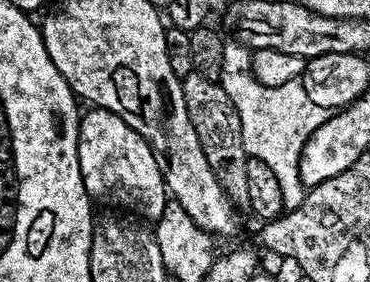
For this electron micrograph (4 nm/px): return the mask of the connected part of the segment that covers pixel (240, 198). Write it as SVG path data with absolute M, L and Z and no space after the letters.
M195 71L186 75L181 80L180 86L186 99L186 111L190 111L190 123L194 123L194 131L198 131L198 143L202 143L206 163L210 163L210 169L214 171L218 183L222 183L224 192L233 202L247 202L246 167L250 158L242 143L242 119L230 95L226 95L219 81L206 79Z

